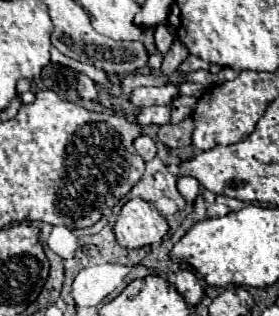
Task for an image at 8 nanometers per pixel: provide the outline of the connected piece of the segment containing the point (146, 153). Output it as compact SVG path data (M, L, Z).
M139 136L135 140L135 148L143 156L145 162L149 162L149 160L153 160L157 156L157 146L155 146L155 142L149 136Z

